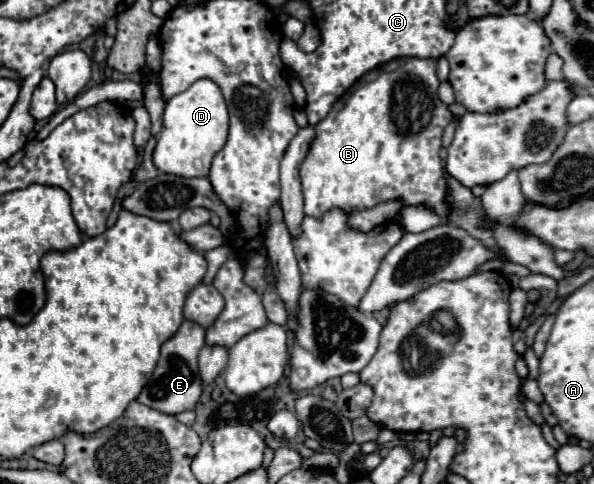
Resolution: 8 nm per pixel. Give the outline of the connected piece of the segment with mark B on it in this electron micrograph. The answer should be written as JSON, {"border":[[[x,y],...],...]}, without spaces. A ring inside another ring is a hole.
{"border":[[[402,59],[394,71],[380,73],[380,75],[376,75],[374,81],[368,81],[368,83],[358,85],[356,89],[348,91],[332,107],[328,117],[322,119],[316,125],[316,137],[314,137],[314,141],[310,145],[310,151],[308,151],[306,159],[304,159],[304,163],[300,165],[300,179],[302,179],[302,193],[304,193],[304,213],[310,215],[310,217],[320,219],[330,209],[342,209],[344,213],[356,213],[356,211],[372,209],[372,207],[376,207],[378,203],[384,203],[384,201],[400,199],[404,205],[424,205],[424,207],[432,209],[436,215],[448,217],[448,213],[450,213],[450,205],[446,201],[448,183],[446,183],[446,177],[444,177],[444,161],[440,159],[440,147],[442,147],[444,127],[452,121],[452,113],[450,113],[448,105],[444,105],[438,99],[438,87],[440,87],[440,81],[436,77],[436,59]]]}

